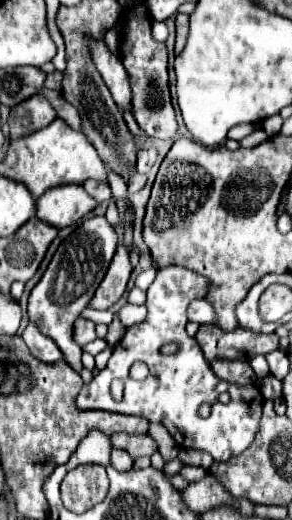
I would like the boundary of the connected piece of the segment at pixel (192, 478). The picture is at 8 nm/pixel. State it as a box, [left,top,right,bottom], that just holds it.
[179,466,207,482]

